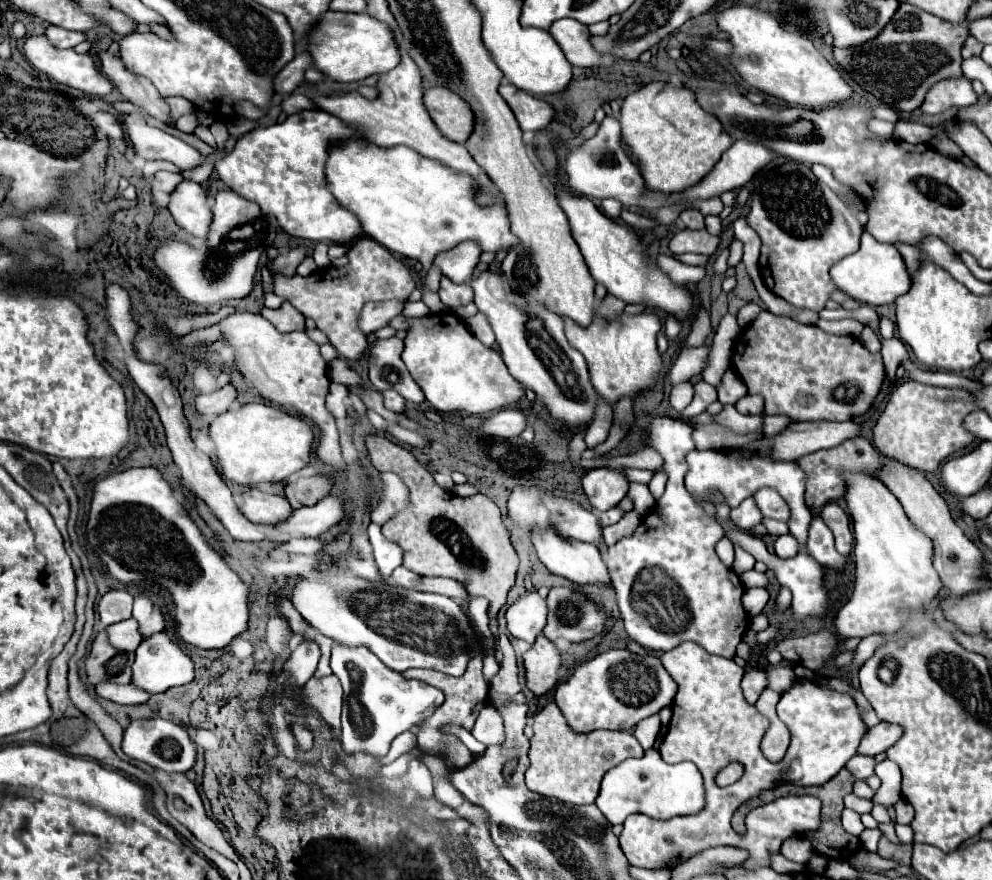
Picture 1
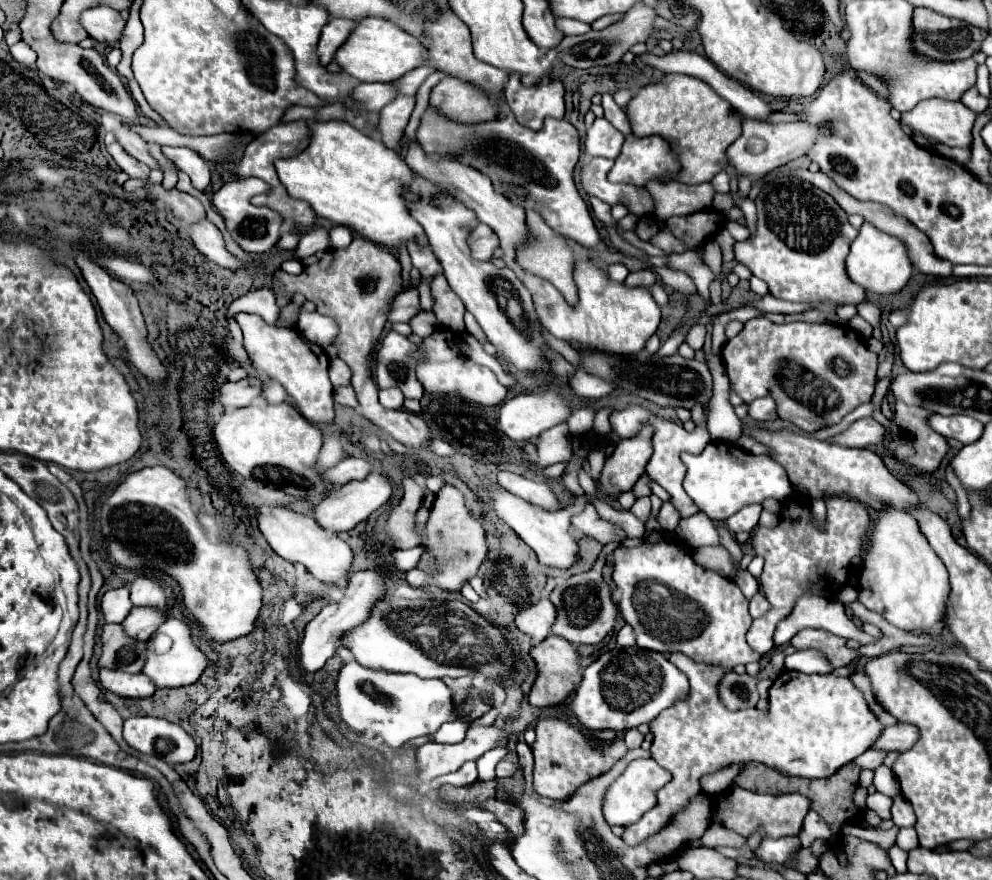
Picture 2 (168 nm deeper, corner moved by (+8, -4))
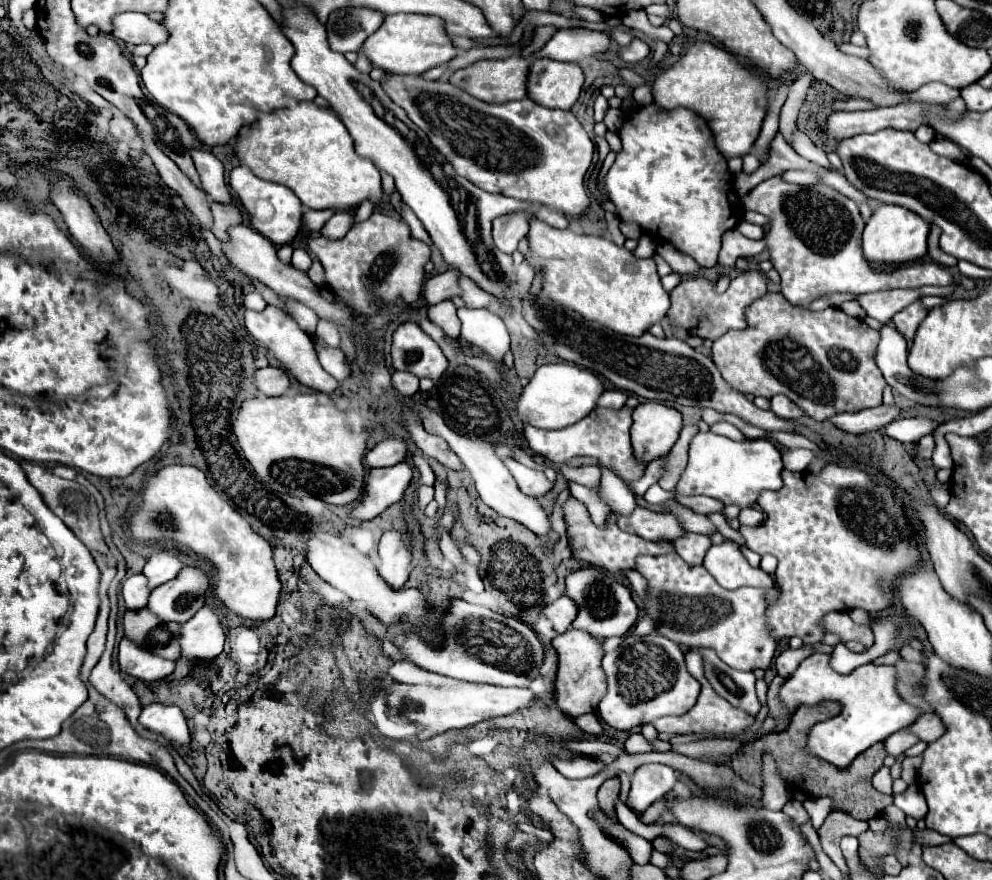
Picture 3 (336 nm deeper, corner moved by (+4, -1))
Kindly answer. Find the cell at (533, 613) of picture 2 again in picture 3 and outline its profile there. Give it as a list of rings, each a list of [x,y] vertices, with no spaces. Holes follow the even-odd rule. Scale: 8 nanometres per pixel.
[[[562,595],[560,599],[556,599],[550,605],[546,605],[542,613],[554,623],[554,631],[564,633],[564,631],[570,629],[572,621],[576,619],[578,607],[576,607],[574,599],[570,599],[568,595]]]

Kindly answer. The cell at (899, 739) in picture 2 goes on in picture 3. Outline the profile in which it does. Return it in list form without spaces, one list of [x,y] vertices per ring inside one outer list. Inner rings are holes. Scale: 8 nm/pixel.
[[[928,711],[922,717],[918,717],[918,721],[912,723],[908,729],[914,731],[914,735],[920,735],[920,739],[926,741],[926,743],[932,743],[934,739],[940,739],[946,731],[942,719],[934,711]]]

